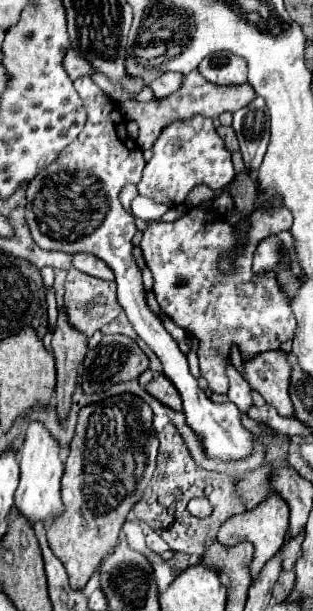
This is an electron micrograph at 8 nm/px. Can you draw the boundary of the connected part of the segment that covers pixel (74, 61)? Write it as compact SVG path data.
M71 49L67 51L67 55L65 55L65 59L63 59L63 67L65 67L67 75L69 75L73 81L75 81L77 77L89 75L89 73L93 71L93 67L91 67L85 59L81 59L77 53L73 53Z

